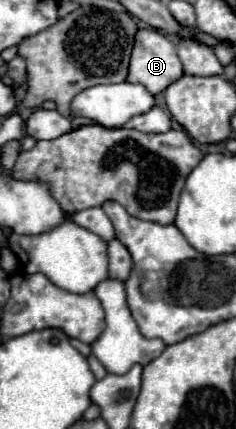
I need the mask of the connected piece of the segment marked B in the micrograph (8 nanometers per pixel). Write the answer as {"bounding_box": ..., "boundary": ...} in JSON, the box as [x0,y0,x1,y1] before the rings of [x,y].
{"bounding_box":[128,29,182,95],"boundary":[[[138,29],[130,59],[128,81],[144,85],[152,95],[162,93],[182,77],[176,45],[154,29]]]}

